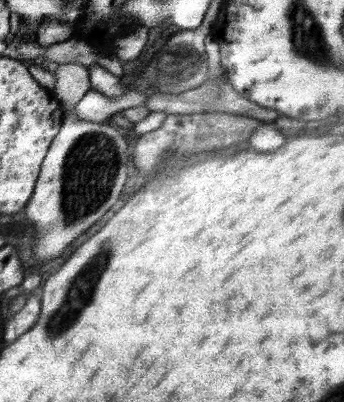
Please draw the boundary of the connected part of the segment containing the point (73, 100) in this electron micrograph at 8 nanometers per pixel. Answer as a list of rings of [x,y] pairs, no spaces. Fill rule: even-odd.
[[[81,63],[62,64],[55,76],[57,76],[57,81],[51,92],[62,105],[77,104],[91,88],[88,68],[81,66]]]

